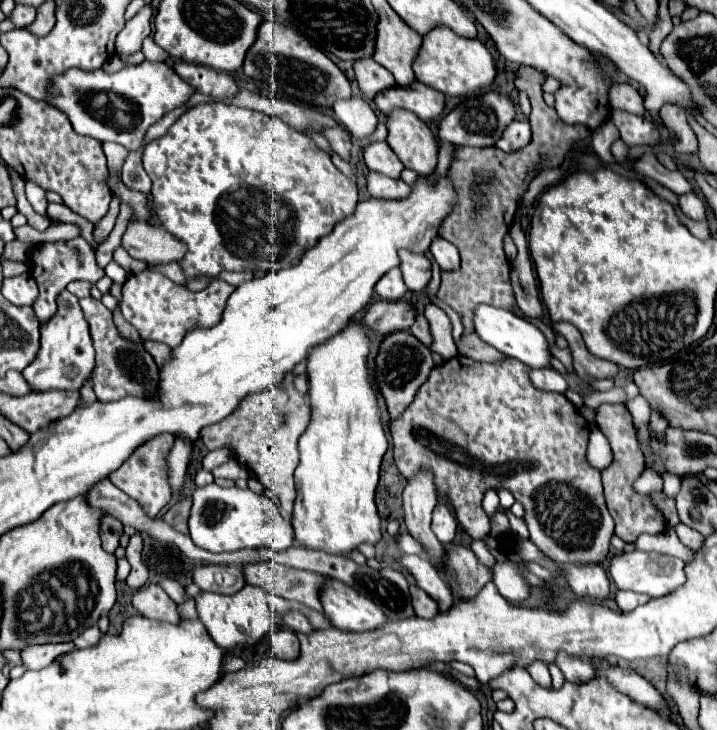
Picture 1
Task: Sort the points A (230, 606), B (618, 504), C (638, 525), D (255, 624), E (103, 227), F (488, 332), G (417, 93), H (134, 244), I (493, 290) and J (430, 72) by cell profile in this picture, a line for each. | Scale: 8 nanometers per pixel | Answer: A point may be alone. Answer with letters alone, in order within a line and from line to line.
A D
B C
E
F
G
H
I
J

